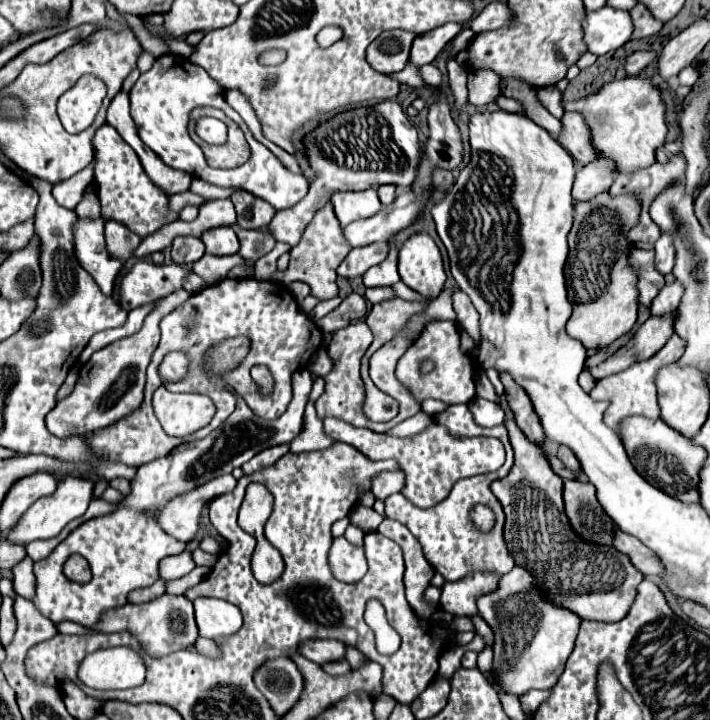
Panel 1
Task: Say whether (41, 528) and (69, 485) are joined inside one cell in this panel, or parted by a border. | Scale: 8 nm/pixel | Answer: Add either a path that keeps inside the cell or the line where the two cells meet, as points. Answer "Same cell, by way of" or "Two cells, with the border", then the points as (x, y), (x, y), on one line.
Same cell, by way of (43, 528)

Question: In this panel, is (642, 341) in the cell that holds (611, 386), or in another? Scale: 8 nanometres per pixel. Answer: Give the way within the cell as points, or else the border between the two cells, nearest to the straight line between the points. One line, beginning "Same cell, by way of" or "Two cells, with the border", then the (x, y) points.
Two cells, with the border (596, 381), (606, 378), (611, 374), (622, 372), (629, 368), (629, 366), (650, 358), (666, 344), (666, 341), (674, 333)

